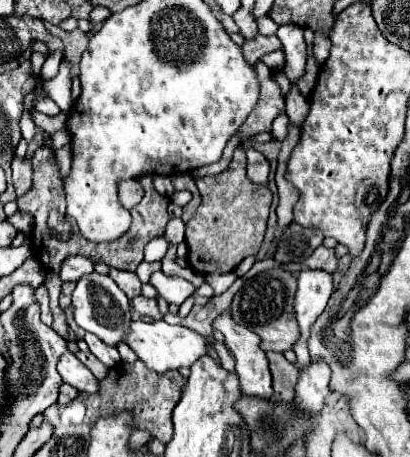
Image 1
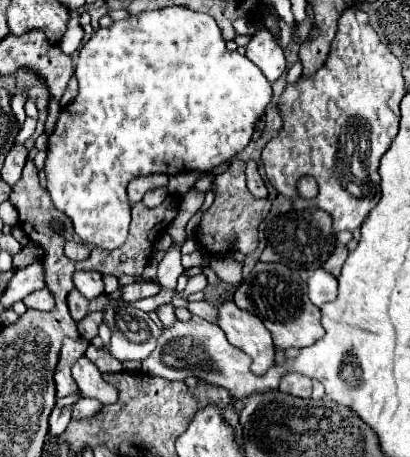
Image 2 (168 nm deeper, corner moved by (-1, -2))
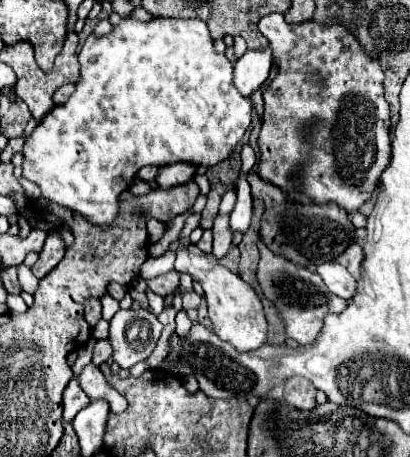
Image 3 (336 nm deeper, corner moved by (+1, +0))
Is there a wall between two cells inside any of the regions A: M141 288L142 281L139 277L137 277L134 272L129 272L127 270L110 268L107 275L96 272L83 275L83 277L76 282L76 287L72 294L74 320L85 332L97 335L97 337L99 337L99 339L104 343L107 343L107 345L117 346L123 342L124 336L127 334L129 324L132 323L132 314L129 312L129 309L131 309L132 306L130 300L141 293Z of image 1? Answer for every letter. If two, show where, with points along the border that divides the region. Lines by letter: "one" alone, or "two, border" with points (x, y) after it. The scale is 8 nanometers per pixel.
A: two, border (108, 274), (119, 287), (129, 300)

